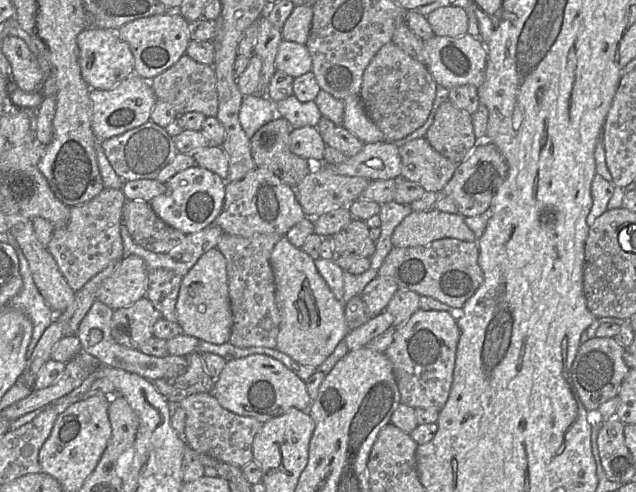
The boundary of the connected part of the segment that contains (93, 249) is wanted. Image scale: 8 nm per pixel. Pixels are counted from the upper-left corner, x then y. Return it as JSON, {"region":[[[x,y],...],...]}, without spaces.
{"region":[[[105,188],[92,200],[70,207],[69,220],[63,228],[54,228],[46,246],[69,286],[76,292],[111,261],[125,255],[120,234],[122,208],[127,199],[121,189]]]}

